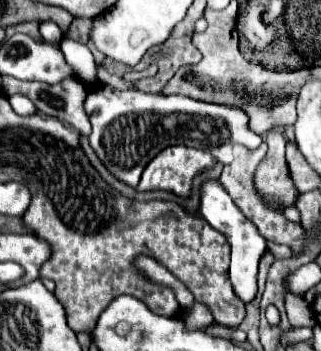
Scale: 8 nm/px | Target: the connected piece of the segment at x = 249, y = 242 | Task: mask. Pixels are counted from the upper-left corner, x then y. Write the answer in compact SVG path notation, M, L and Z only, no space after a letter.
M205 180L201 186L201 202L199 202L199 214L203 220L207 220L209 226L219 230L227 236L231 244L231 286L235 290L235 296L243 300L245 304L253 302L257 294L257 266L261 254L267 250L267 242L261 238L257 228L241 214L241 210L233 204L231 196L221 188L219 180Z

